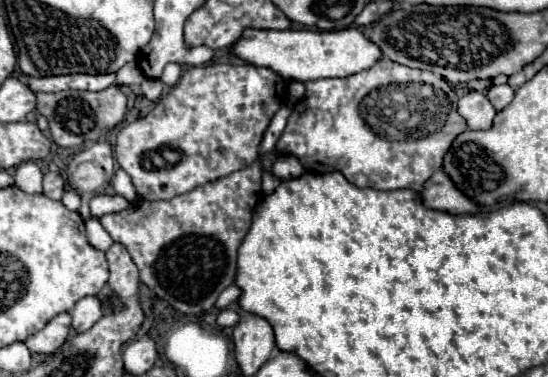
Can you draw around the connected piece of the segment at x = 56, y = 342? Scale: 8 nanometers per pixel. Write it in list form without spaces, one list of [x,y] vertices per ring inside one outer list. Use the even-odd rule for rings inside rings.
[[[60,313],[52,321],[48,321],[42,331],[30,335],[24,343],[32,353],[50,355],[64,345],[68,333],[70,333],[70,315]]]

